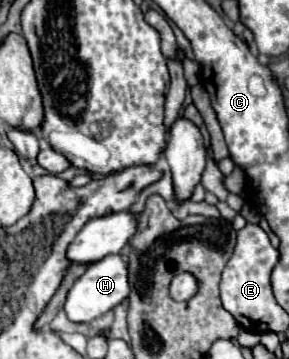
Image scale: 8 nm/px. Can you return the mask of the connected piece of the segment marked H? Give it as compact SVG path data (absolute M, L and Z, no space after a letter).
M109 254L101 262L93 262L87 272L73 284L65 300L65 312L73 322L91 322L113 310L129 298L129 264L119 254Z

